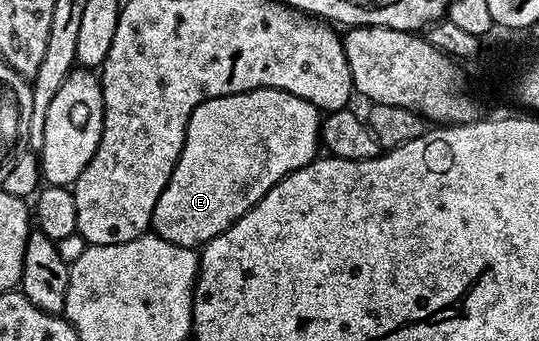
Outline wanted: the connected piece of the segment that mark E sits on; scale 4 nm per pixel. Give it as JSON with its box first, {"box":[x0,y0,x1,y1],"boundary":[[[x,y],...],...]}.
{"box":[152,86,323,248],"boundary":[[[262,86],[259,90],[249,90],[243,94],[206,98],[203,100],[192,112],[192,116],[188,120],[188,128],[184,136],[182,151],[176,160],[174,171],[164,188],[164,192],[160,192],[160,200],[156,200],[154,221],[152,223],[153,233],[177,246],[189,246],[191,248],[201,248],[216,236],[220,236],[233,222],[240,220],[240,216],[244,216],[249,212],[278,181],[282,178],[287,178],[292,172],[296,172],[314,161],[320,150],[322,120],[323,115],[320,113],[318,107],[312,105],[308,100],[304,100],[287,90],[277,90],[276,88],[268,88],[267,86]]]}

